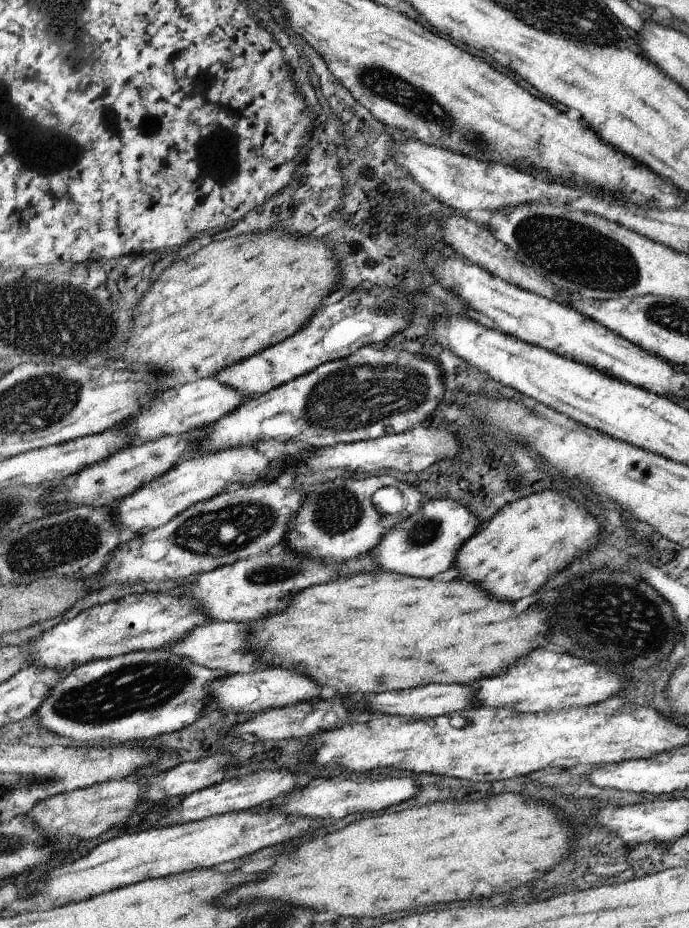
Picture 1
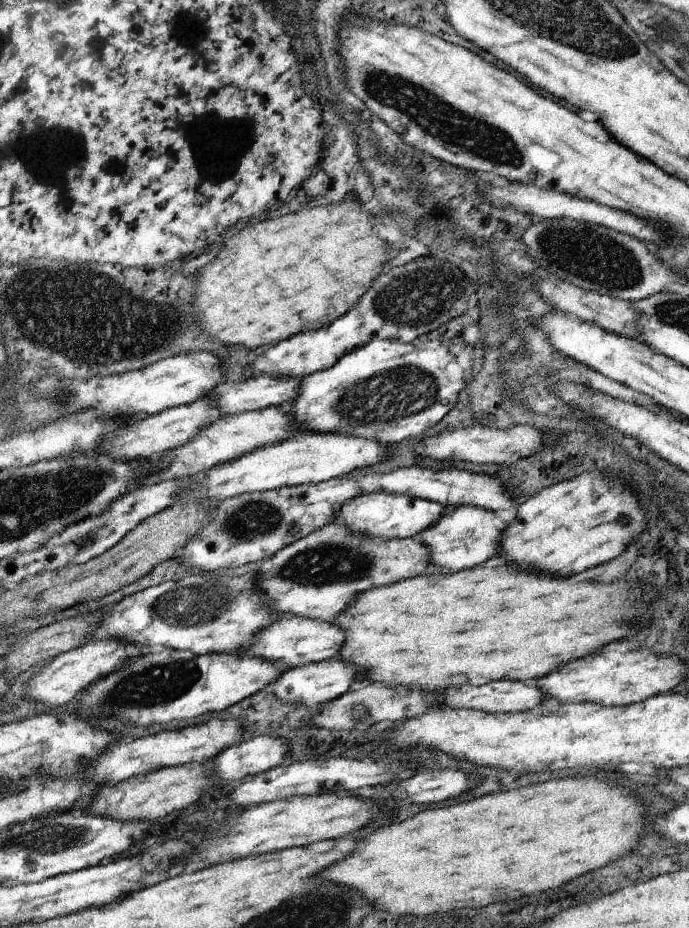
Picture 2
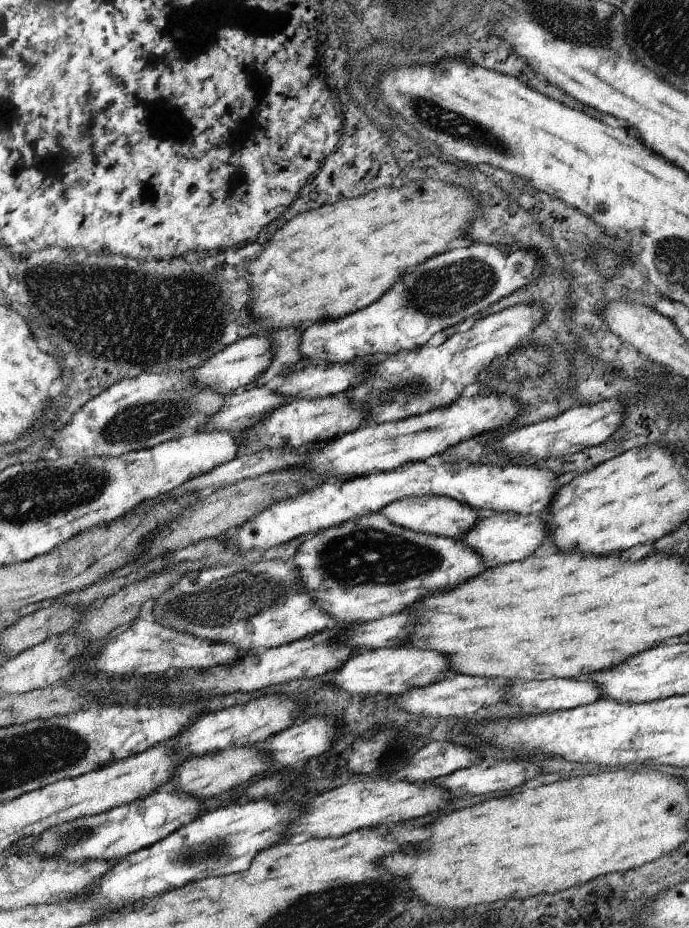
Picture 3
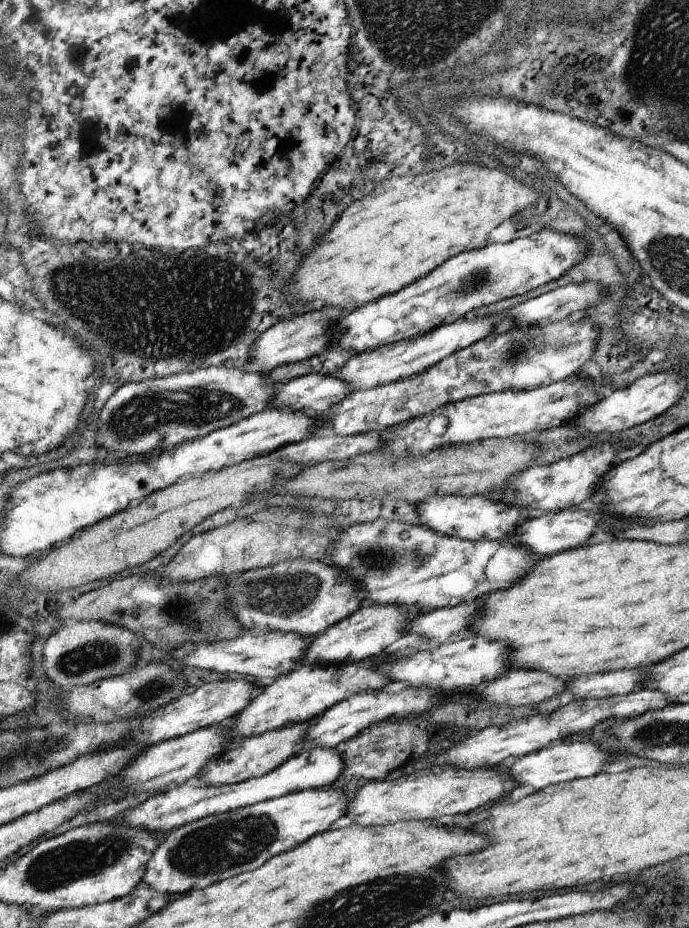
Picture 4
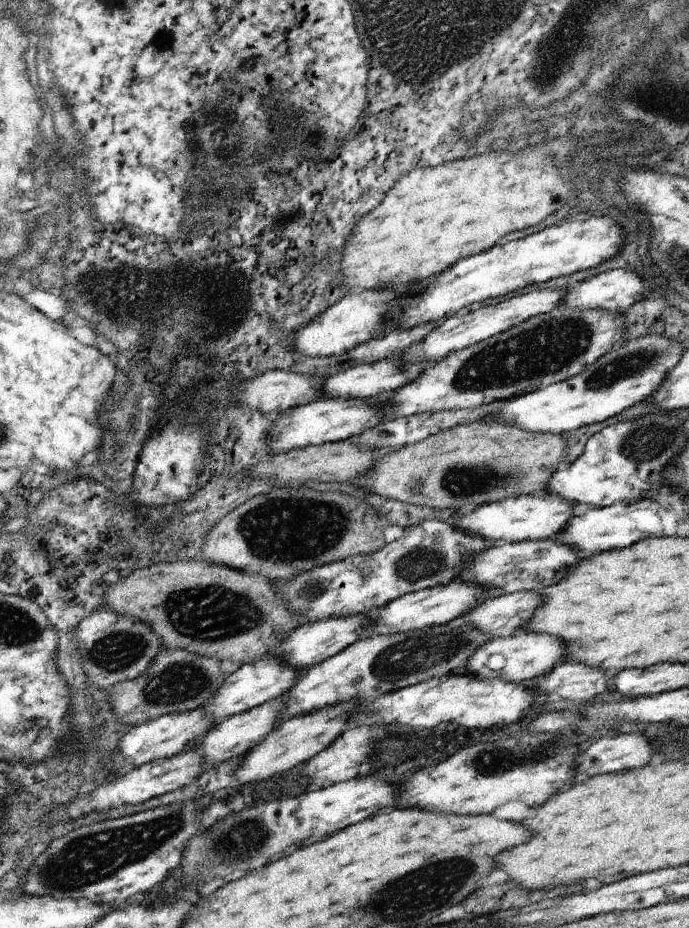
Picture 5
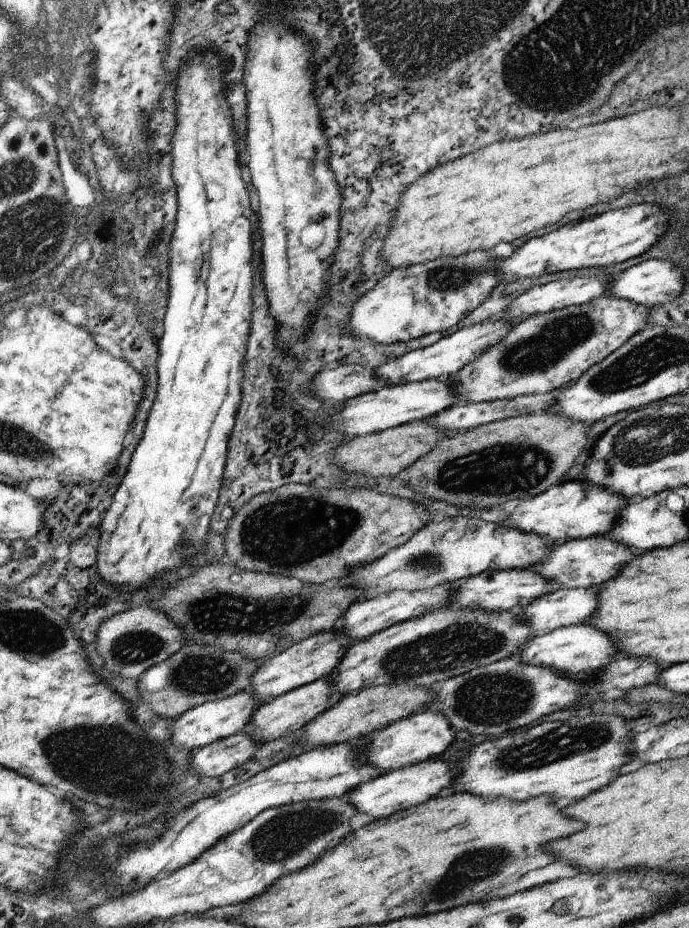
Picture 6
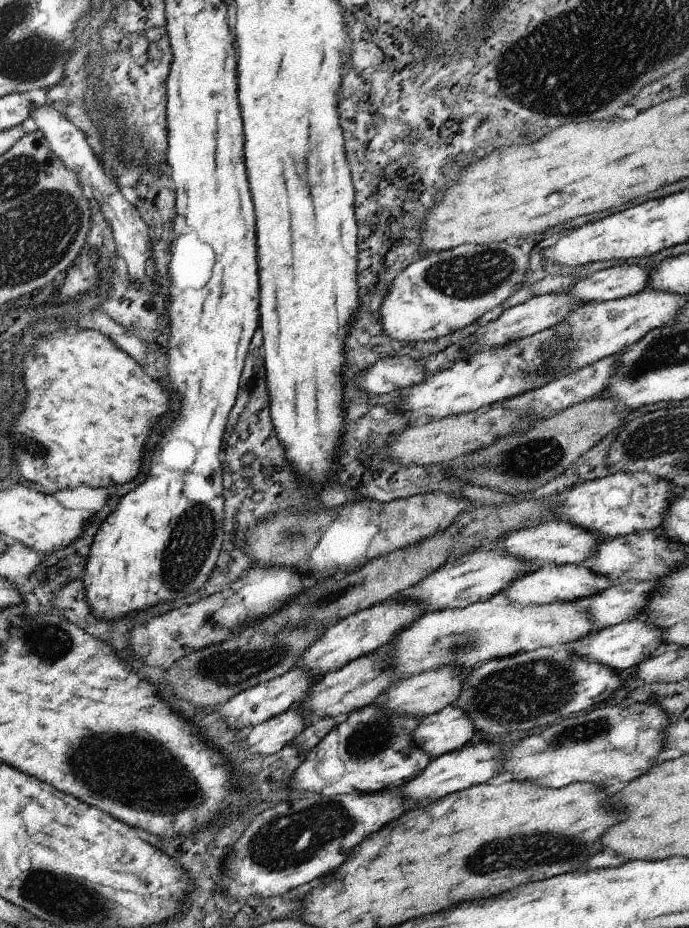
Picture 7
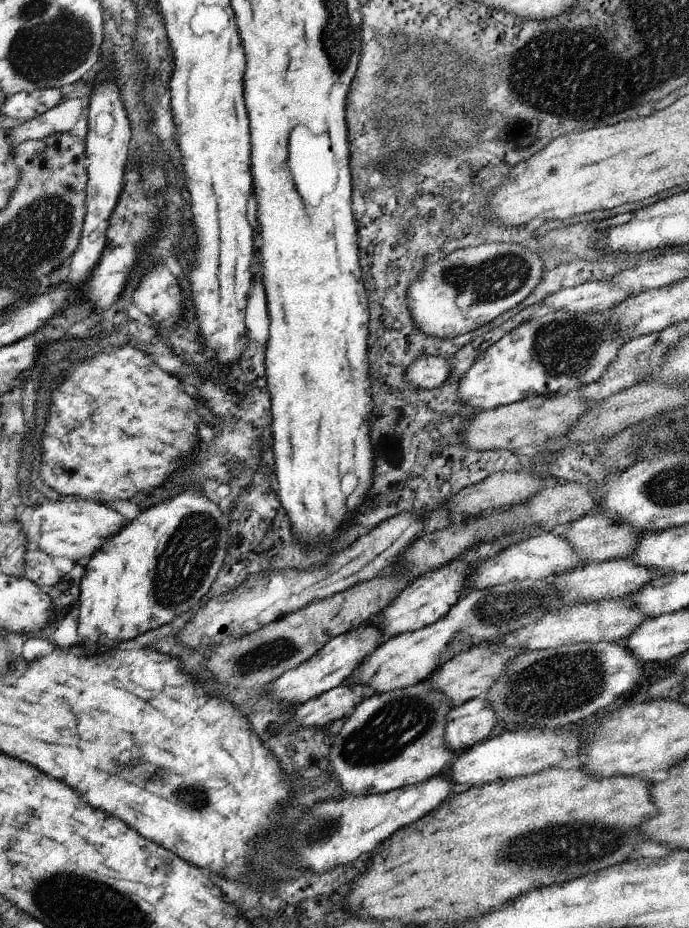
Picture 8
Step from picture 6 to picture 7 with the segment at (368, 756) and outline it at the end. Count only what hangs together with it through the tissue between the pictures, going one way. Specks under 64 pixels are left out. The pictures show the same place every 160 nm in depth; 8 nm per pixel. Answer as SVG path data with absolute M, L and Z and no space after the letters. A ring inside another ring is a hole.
M447 705L441 711L422 717L412 739L429 758L434 759L467 745L476 731L474 722L463 710L455 705Z

